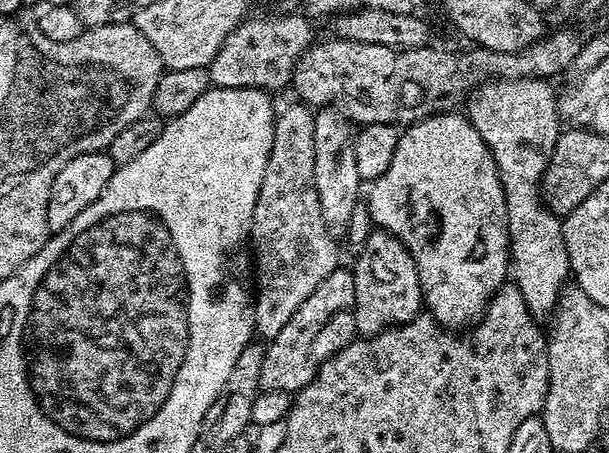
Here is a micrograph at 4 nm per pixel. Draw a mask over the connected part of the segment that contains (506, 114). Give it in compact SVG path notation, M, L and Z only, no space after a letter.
M543 78L489 80L476 86L466 102L466 117L478 132L478 136L482 136L482 140L487 144L500 173L500 183L508 213L510 278L522 292L522 300L526 300L526 308L530 308L530 312L538 320L543 319L543 314L548 316L555 311L560 292L570 278L561 219L548 211L540 192L540 182L544 179L544 173L552 159L554 144L562 133L558 96L556 92L552 92L551 85L553 85L551 81Z

